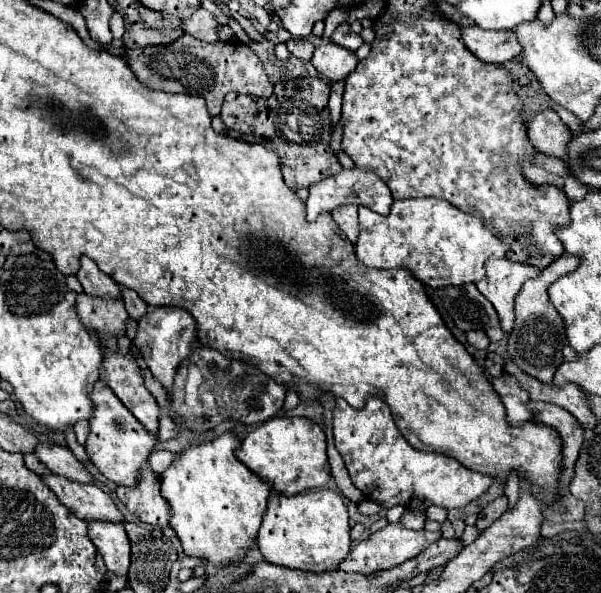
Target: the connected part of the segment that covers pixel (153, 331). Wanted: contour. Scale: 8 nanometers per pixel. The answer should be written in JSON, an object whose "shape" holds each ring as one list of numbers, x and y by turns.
{"shape":[[156,306,156,308,150,308,146,318,142,318,142,322,138,322,138,334,136,334,134,344,140,350,142,358,146,360,154,378,164,388,170,388,174,382,176,368,180,366,182,360,186,360,190,356,192,346,196,344,194,318,186,310,178,307]]}

